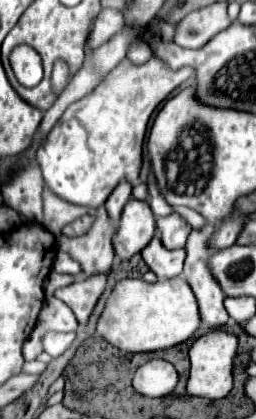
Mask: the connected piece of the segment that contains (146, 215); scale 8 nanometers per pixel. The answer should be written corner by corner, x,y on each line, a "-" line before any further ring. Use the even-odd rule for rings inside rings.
131,198
117,224
117,234
113,238
115,256
119,260
129,260
133,254
141,252
155,234
155,216
147,202

